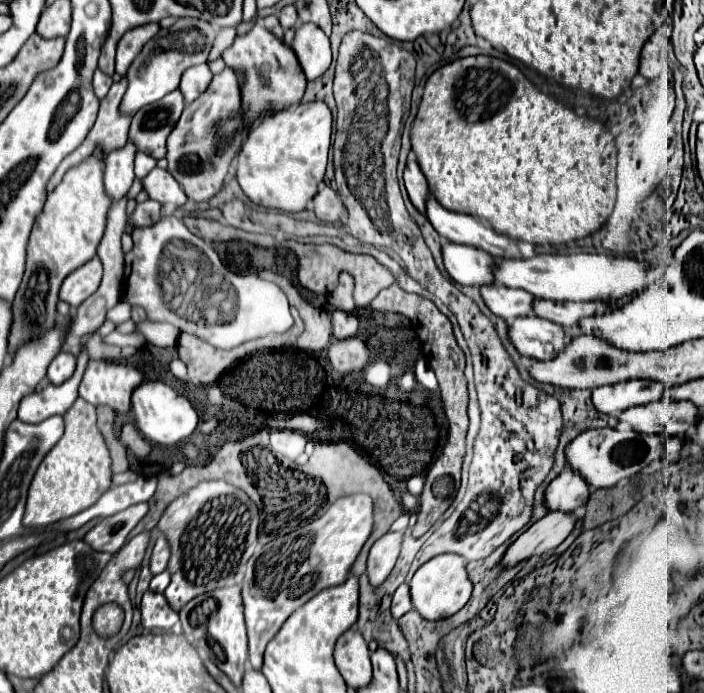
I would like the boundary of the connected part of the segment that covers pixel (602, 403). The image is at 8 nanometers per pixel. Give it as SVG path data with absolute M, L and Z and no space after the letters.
M620 381L616 385L596 387L592 391L592 403L598 411L618 417L628 407L664 399L664 389L666 385L660 381Z

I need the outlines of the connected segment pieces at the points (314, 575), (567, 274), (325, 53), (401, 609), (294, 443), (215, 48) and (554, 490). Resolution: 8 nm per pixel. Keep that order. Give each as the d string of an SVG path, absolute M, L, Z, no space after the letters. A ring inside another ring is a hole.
M346 495L336 499L328 511L306 527L262 545L254 555L254 573L244 579L242 599L250 643L250 665L262 667L268 641L282 623L306 601L326 587L340 585L372 531L372 501L368 495ZM258 569L258 571L256 571Z
M574 253L574 255L536 255L520 261L498 261L496 281L524 289L540 299L554 301L606 301L636 297L646 291L646 277L652 271L650 263L632 257L596 255L596 253Z
M304 23L300 29L296 29L292 47L296 49L296 57L302 65L308 81L322 77L324 71L332 63L330 41L324 35L324 31L316 29L316 25L312 25L312 23Z
M402 583L394 597L392 597L392 617L394 619L400 619L402 615L406 615L408 611L412 609L412 601L410 601L410 591L408 591L408 585Z
M272 431L270 433L270 447L276 455L286 457L286 459L296 459L298 455L304 453L304 445L306 445L306 437L302 433L296 431Z
M232 27L232 29L220 29L218 35L216 35L216 39L214 39L214 43L212 43L212 49L210 49L210 57L208 57L208 59L210 59L210 61L212 61L212 59L218 59L220 53L222 53L228 45L232 45L234 37L236 37L234 27Z
M566 467L546 489L546 505L550 511L576 511L588 503L588 497L590 485L570 467Z

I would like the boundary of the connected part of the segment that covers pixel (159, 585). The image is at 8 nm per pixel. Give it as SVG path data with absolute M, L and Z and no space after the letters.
M162 571L160 575L154 575L152 581L150 581L150 591L154 593L164 593L164 589L168 587L170 583L170 573L168 571Z

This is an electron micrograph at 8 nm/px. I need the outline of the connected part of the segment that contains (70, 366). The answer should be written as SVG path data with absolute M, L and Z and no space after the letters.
M58 353L52 363L48 365L48 381L54 383L54 385L62 385L66 379L72 377L76 369L76 359L70 355L70 353Z

